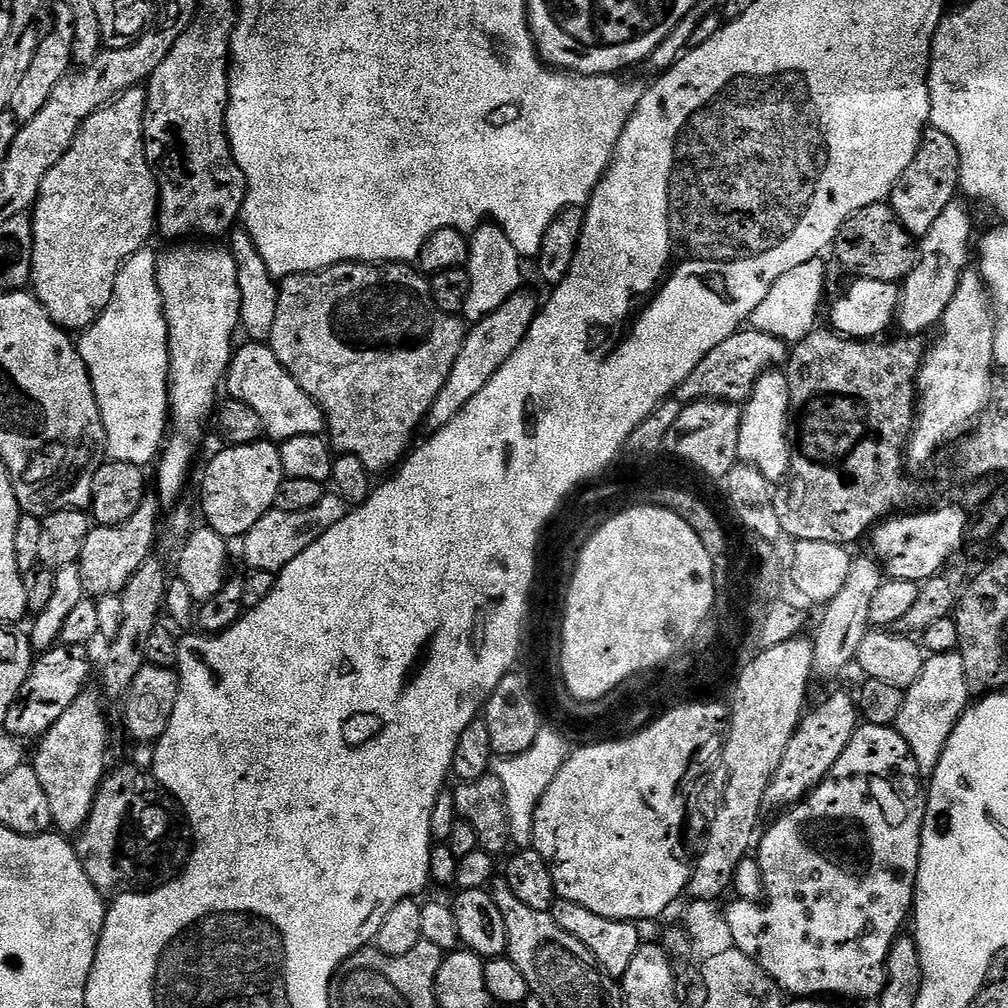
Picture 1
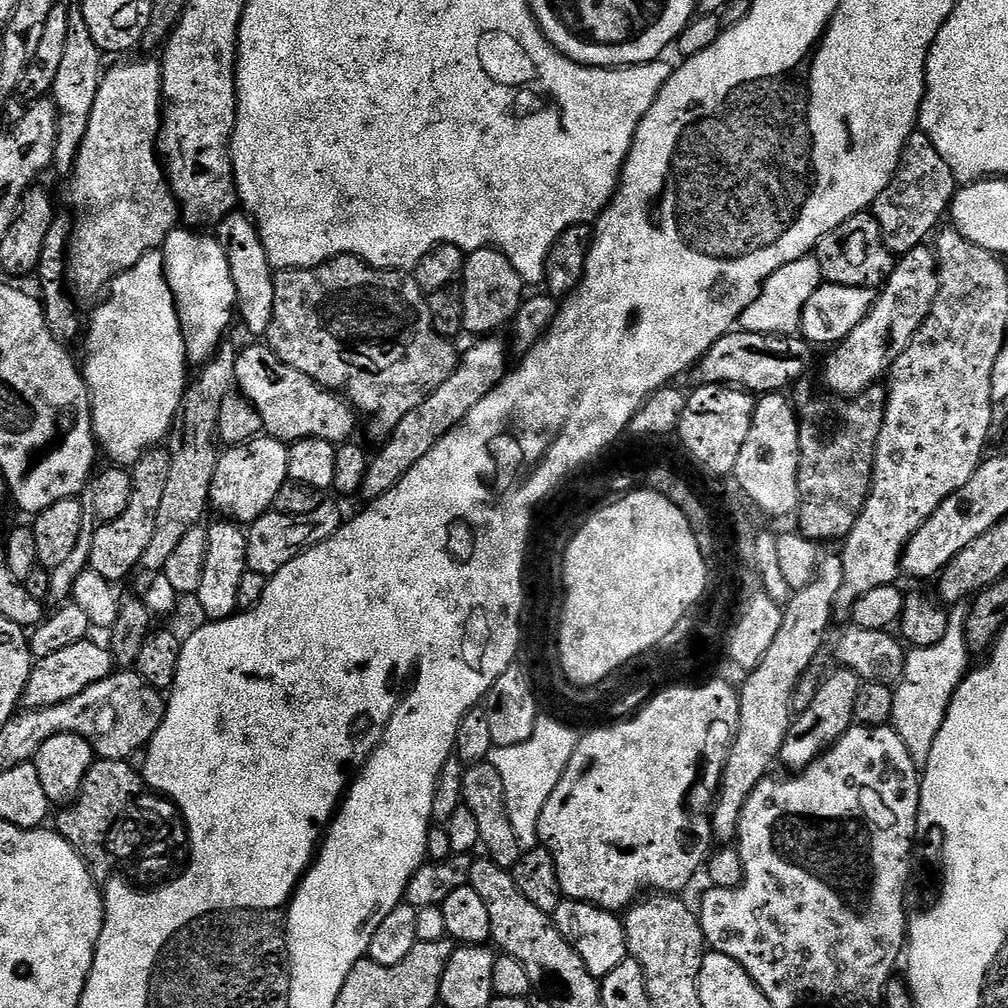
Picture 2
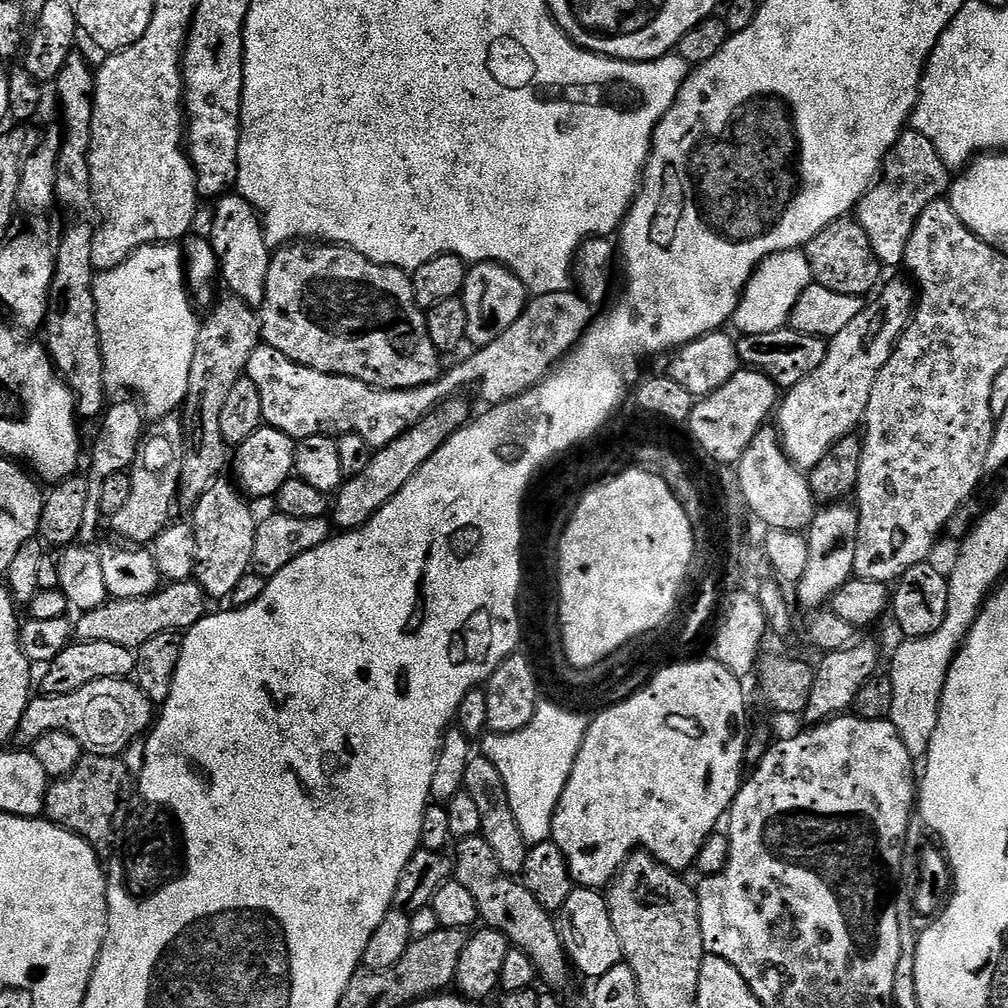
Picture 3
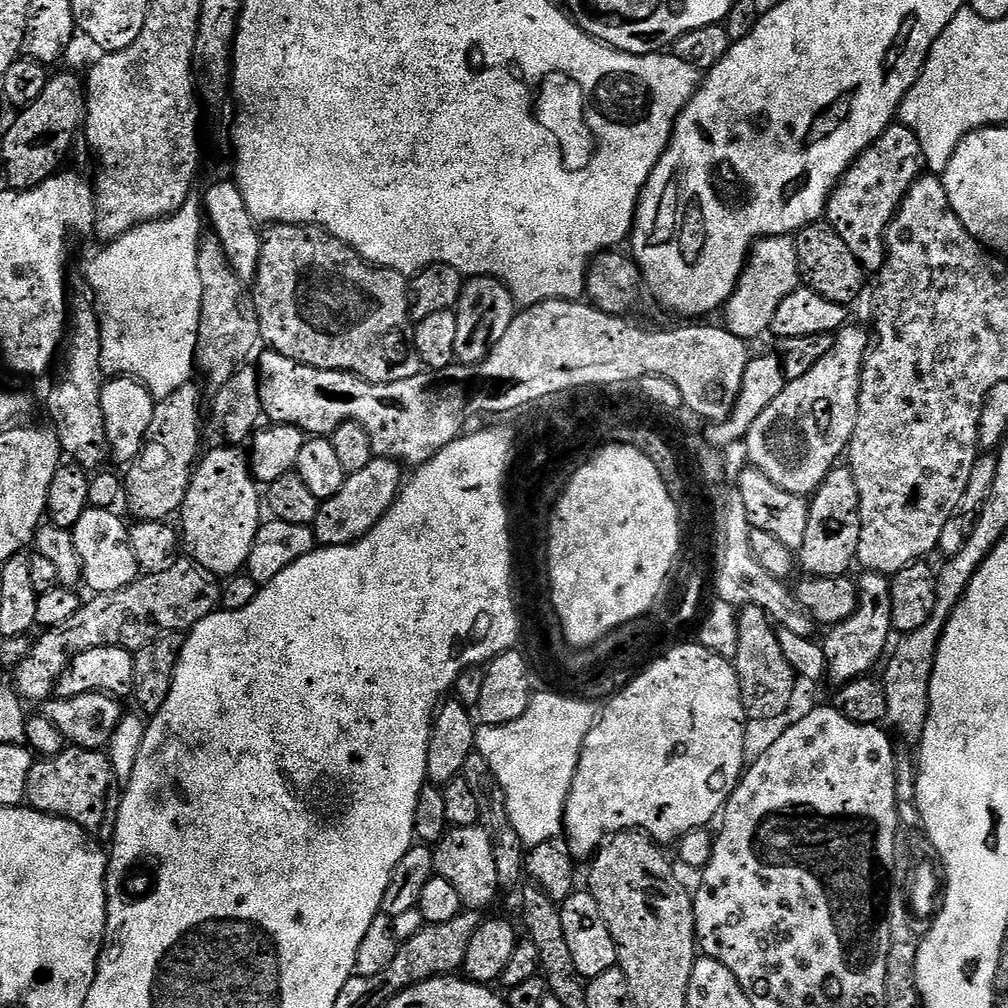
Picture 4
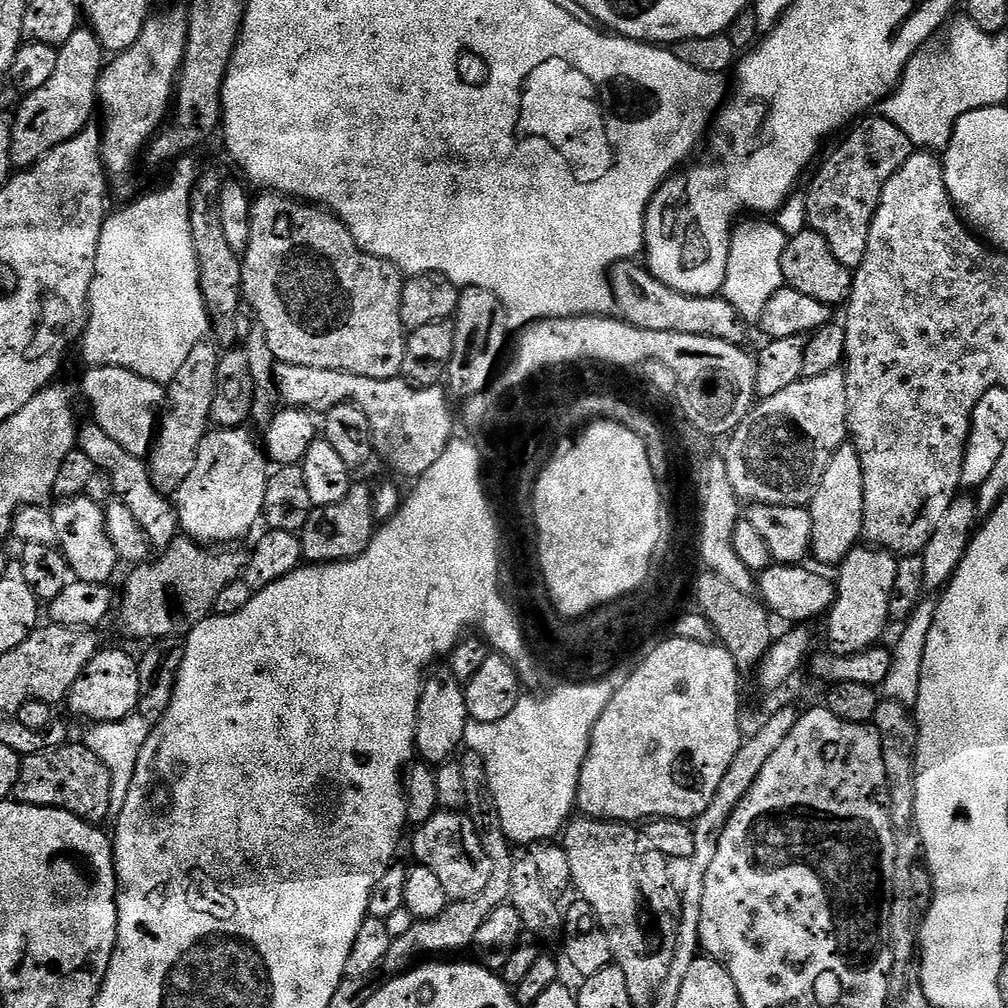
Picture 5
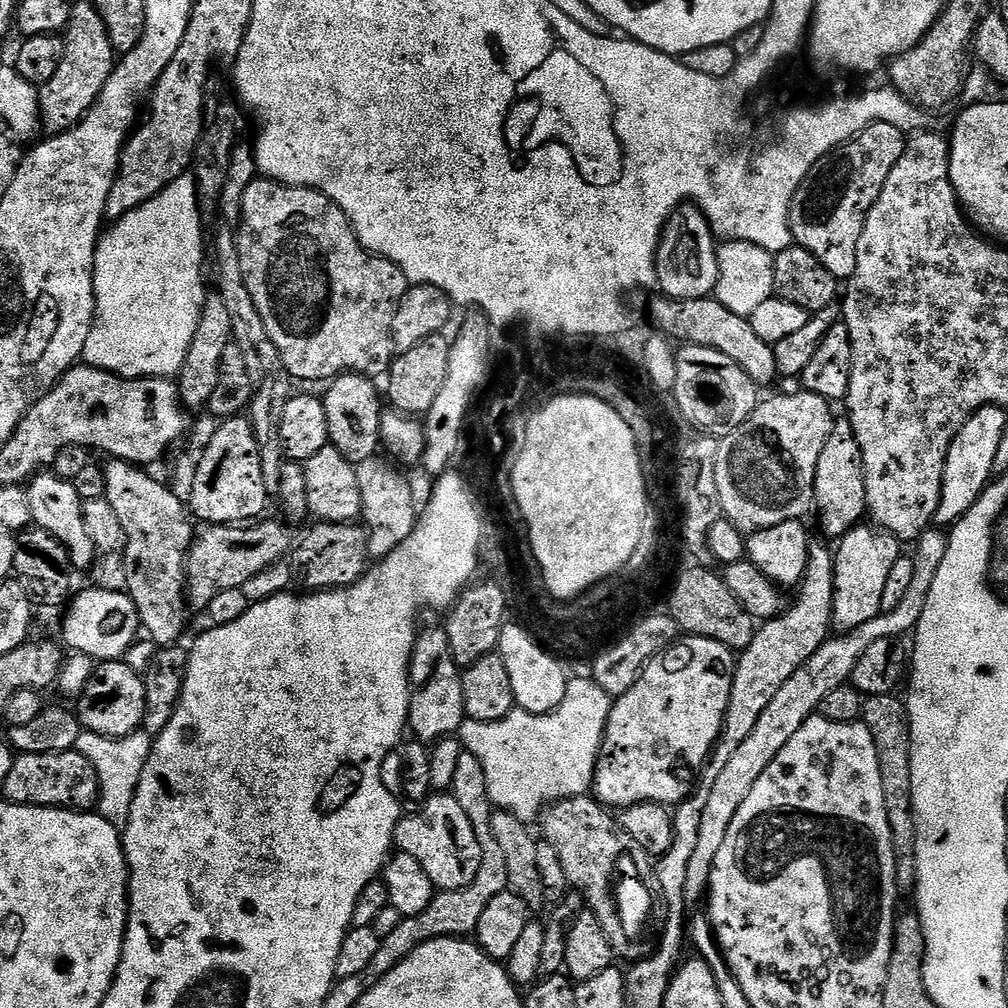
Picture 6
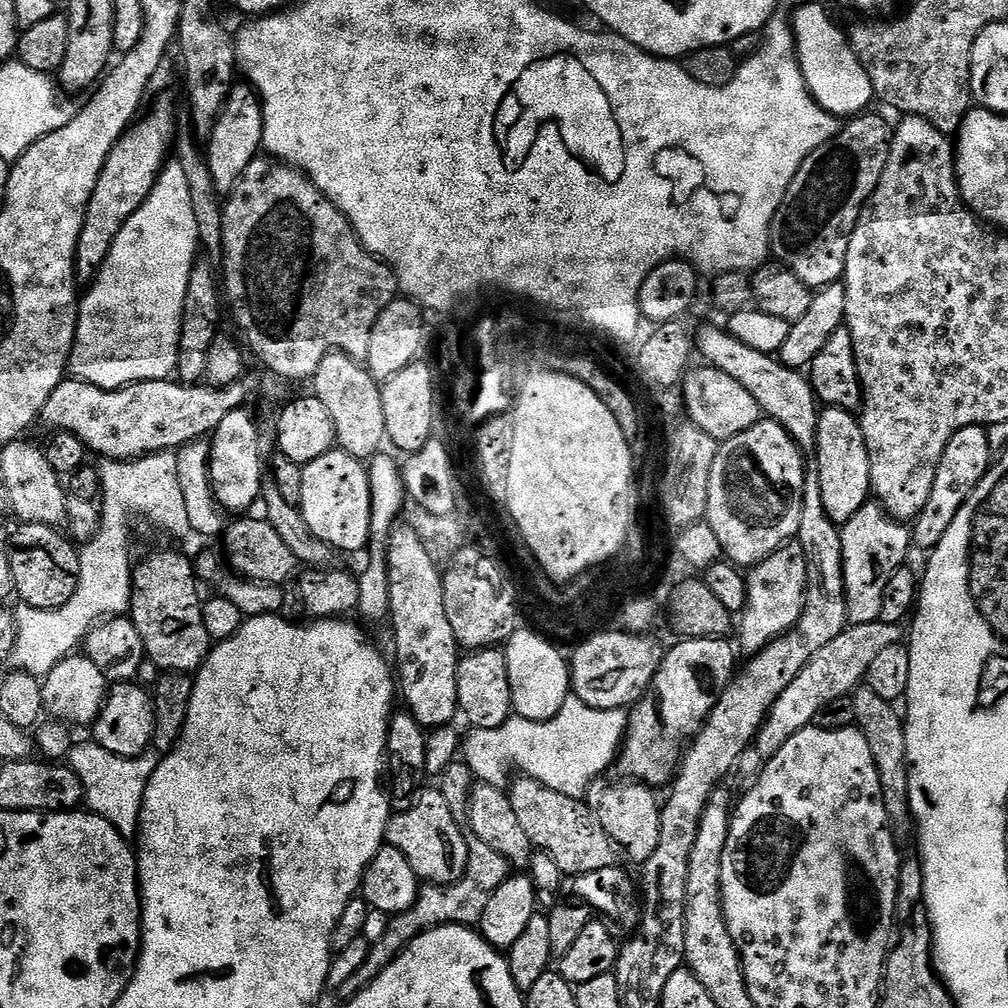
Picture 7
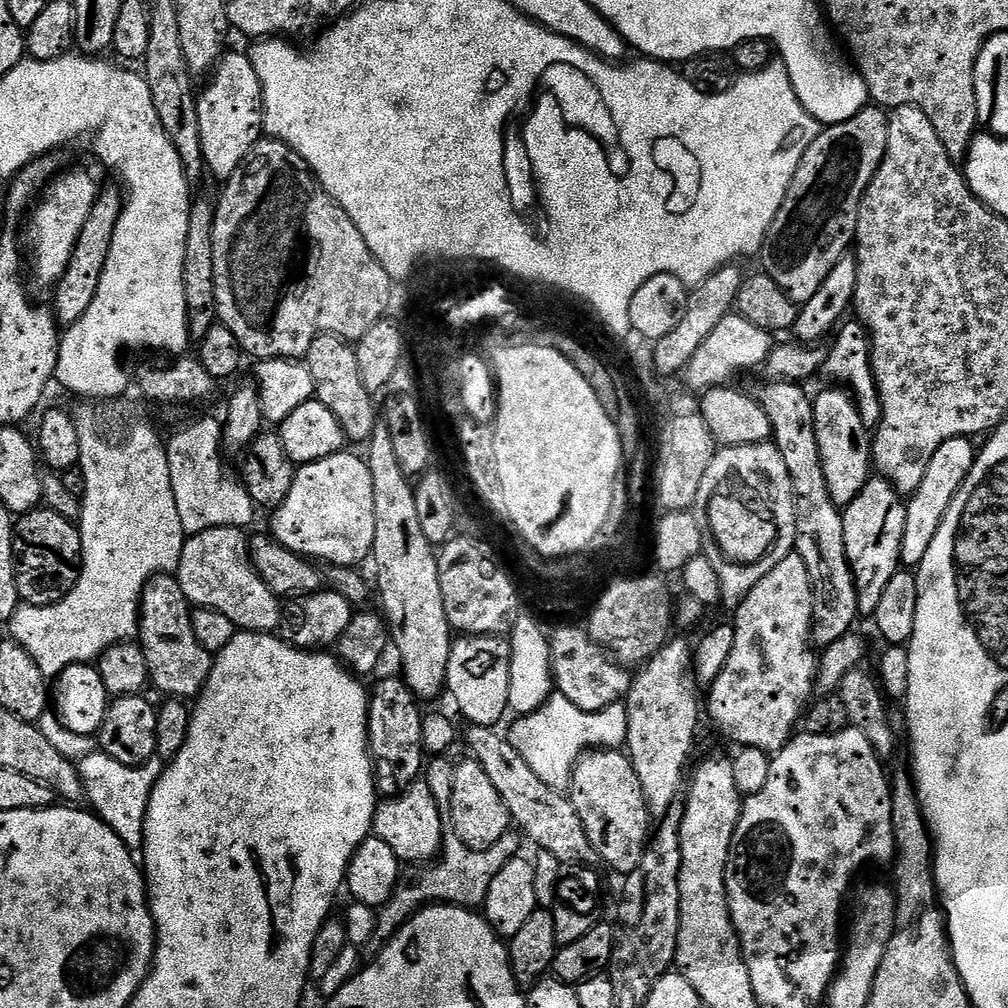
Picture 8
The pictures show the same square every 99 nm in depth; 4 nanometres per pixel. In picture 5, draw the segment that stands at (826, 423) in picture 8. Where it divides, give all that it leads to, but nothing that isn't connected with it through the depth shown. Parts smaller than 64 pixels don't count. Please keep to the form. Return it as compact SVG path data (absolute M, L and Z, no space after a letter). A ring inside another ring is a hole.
M844 443L830 458L830 466L826 466L826 474L822 474L822 482L807 509L812 519L811 555L824 564L839 566L864 536L864 479L855 444Z

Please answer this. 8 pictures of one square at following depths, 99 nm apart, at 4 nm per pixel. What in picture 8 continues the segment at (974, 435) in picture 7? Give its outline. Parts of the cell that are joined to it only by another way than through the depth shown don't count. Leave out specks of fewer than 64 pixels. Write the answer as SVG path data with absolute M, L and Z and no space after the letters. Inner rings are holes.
M969 437L950 438L950 442L942 442L934 458L930 458L930 466L922 477L922 486L907 497L906 530L902 534L902 550L900 563L904 566L919 566L922 558L926 558L926 550L930 550L930 542L934 542L934 534L938 534L938 526L942 526L942 518L946 518L946 510L950 510L950 502L954 494L966 482L970 470L976 461L977 445Z

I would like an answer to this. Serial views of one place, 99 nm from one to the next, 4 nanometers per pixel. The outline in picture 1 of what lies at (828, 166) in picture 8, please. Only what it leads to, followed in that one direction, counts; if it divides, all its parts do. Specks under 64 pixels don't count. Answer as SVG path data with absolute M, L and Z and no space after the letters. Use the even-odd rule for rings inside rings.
M931 126L924 129L918 154L914 154L914 162L906 166L906 174L898 178L890 197L890 203L898 222L902 222L904 229L913 238L919 238L934 226L936 219L950 206L950 202L957 199L960 192L960 159L958 150L942 130Z

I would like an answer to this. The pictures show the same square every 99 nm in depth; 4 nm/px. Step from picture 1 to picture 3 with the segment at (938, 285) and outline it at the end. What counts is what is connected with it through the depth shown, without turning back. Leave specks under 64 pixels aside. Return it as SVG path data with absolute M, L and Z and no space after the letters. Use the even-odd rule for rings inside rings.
M907 279L904 280L892 280L884 289L881 287L865 303L858 318L852 319L843 330L838 330L838 334L827 341L828 349L826 358L822 358L822 366L783 393L774 413L774 427L793 468L805 474L811 472L843 436L849 436L861 427L864 411L870 402L870 390L874 390L874 382L882 366L886 366L890 354L896 348L896 341L912 321L918 296L913 285Z

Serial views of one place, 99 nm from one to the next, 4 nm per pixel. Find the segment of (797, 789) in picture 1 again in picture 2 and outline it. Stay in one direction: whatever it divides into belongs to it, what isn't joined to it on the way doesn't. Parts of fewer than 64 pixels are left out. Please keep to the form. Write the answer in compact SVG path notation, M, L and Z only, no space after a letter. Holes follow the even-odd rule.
M837 667L822 682L821 688L814 697L814 702L806 710L802 710L793 719L790 730L784 739L784 745L778 757L779 763L791 770L808 768L825 750L843 738L854 724L854 701L858 698L858 690L862 683L860 676L851 669Z

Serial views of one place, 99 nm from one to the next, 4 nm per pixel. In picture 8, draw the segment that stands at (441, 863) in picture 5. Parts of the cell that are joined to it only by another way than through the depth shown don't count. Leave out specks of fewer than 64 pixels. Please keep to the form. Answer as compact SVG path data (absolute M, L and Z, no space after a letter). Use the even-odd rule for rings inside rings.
M421 778L399 796L390 796L377 803L372 830L375 836L386 842L386 846L390 846L390 850L394 850L401 862L428 862L439 857L446 843L446 820L440 816L443 816L442 809L434 802L427 779Z

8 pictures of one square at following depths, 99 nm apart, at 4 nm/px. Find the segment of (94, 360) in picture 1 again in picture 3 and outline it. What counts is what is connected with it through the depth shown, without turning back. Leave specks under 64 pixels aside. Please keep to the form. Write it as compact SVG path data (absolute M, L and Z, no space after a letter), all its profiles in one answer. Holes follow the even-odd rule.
M172 242L147 244L118 266L103 269L95 277L92 289L96 299L105 385L109 389L129 388L149 421L158 422L164 416L173 415L183 405L190 386L190 361L194 358L200 329L197 309L186 287L186 265L181 249Z

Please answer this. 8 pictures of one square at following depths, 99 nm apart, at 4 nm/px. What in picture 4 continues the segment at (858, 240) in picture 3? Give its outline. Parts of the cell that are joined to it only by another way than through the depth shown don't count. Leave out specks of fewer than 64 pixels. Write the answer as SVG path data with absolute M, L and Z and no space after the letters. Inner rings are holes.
M824 222L801 228L795 233L794 241L803 283L818 294L822 294L822 298L830 298L830 302L852 306L852 303L864 292L866 273L858 258L850 252L850 246L846 246L846 242L837 232Z

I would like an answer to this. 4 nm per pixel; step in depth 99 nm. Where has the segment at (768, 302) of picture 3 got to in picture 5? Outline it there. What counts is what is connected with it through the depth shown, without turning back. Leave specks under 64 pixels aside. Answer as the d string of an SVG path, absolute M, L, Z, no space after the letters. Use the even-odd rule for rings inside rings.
M750 218L741 221L732 231L730 258L727 260L726 282L722 289L725 300L730 302L738 310L741 319L747 323L759 321L766 303L777 293L777 290L785 287L784 274L782 272L782 256L788 245L788 234L781 230L777 223L764 221L764 218Z

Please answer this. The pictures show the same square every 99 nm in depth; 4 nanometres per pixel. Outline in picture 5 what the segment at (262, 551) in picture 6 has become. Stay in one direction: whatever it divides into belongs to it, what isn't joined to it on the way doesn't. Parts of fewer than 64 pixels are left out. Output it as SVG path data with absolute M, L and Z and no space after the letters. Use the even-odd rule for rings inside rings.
M180 534L158 560L135 565L124 584L124 597L118 600L121 634L132 640L148 640L144 642L187 637L198 622L213 615L218 594L243 577L245 553L232 551L236 550L213 550Z

